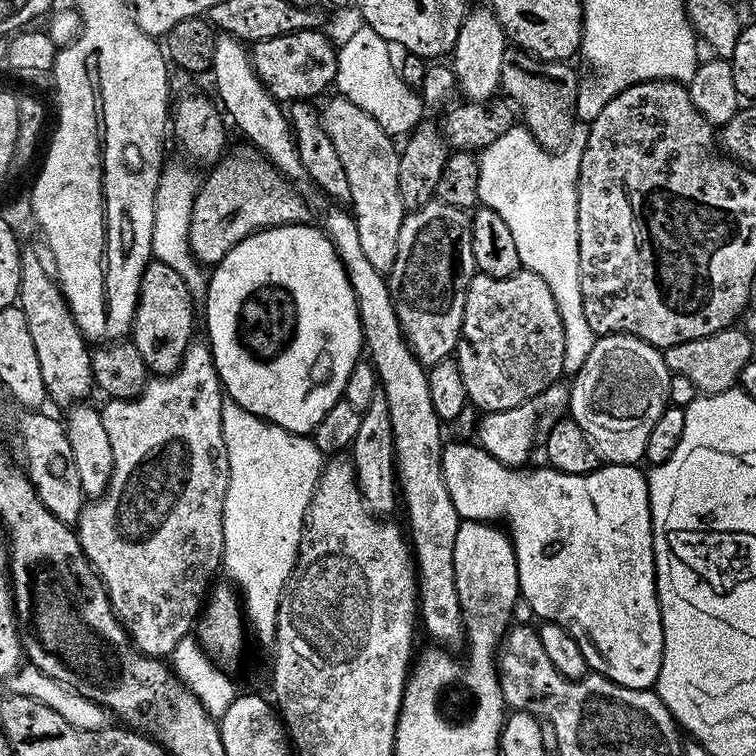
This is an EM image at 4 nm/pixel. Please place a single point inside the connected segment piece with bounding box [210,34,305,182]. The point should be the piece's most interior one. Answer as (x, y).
(258, 117)

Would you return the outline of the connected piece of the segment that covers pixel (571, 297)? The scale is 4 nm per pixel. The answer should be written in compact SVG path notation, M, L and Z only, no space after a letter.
M514 126L506 134L502 134L502 138L498 138L490 145L489 148L483 149L479 153L478 159L480 162L480 173L478 174L478 194L480 195L479 203L485 208L494 210L499 214L506 226L510 226L510 235L515 240L520 241L520 249L518 250L518 258L522 261L523 267L527 271L538 274L538 278L542 278L542 282L546 282L546 286L550 286L550 290L554 294L557 304L561 306L579 305L580 302L580 271L576 269L578 262L578 193L576 186L580 175L580 166L575 155L560 156L564 154L553 154L549 149L544 148L540 143L528 133L528 129L523 126Z

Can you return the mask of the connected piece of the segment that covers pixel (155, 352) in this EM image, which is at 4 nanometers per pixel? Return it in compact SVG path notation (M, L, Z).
M155 258L149 260L142 274L130 333L130 339L138 346L138 354L142 354L142 362L146 362L149 373L168 376L178 370L189 344L194 340L192 331L196 328L198 312L197 309L196 312L192 309L192 303L194 297L186 286L182 274L166 266L166 262Z

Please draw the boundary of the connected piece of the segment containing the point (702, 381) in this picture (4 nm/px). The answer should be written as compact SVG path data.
M743 327L724 328L706 338L694 338L690 342L678 342L678 346L663 349L664 361L669 373L694 382L697 393L713 396L737 387L742 370L754 359L753 337Z

